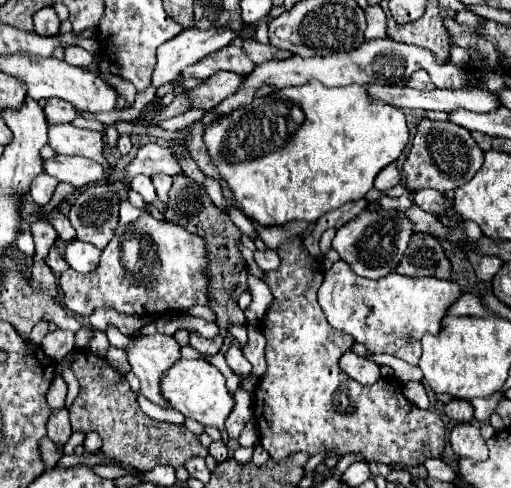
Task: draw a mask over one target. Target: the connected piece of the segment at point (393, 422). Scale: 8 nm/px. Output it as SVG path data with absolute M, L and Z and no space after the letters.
M300 238L284 242L276 252L282 264L278 270L266 272L266 284L274 294L274 302L260 324L260 330L266 336L268 370L260 378L260 384L254 392L254 418L262 448L268 450L274 460L290 458L296 452L306 452L308 456L318 452L330 452L336 456L362 454L366 462L402 464L406 470L422 466L426 458L440 458L446 444L444 422L436 412L414 406L402 394L402 384L398 378L380 378L376 384L364 386L340 372L338 358L342 352L351 350L355 340L342 330L334 330L318 304L316 292L324 278L322 266L312 264L318 260L312 258L306 248L302 248Z

